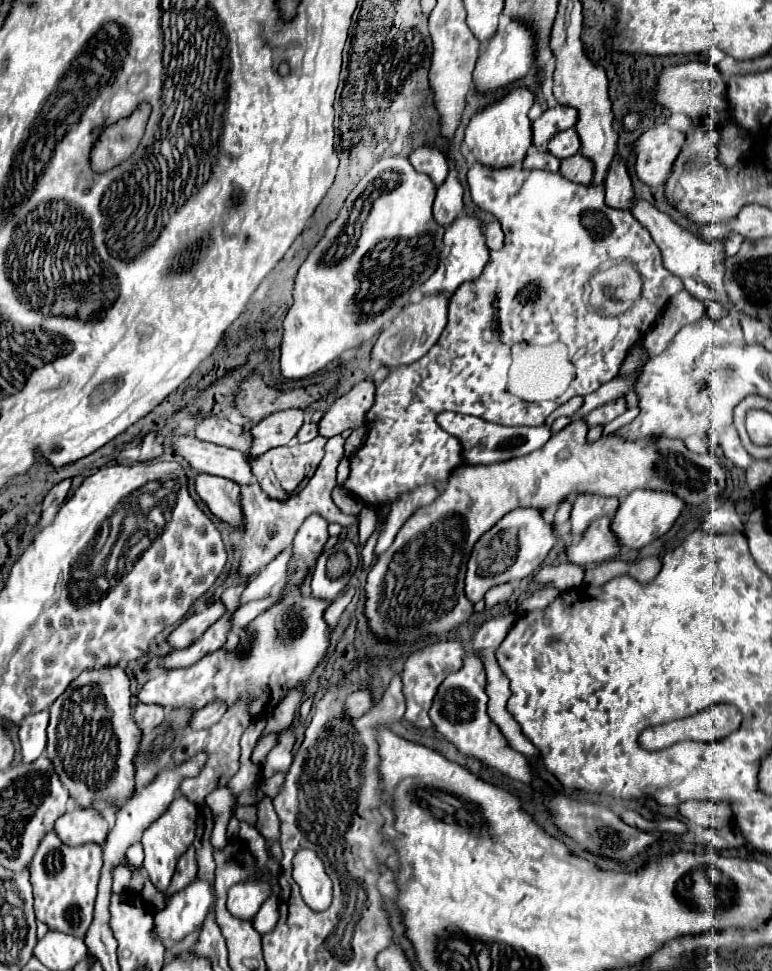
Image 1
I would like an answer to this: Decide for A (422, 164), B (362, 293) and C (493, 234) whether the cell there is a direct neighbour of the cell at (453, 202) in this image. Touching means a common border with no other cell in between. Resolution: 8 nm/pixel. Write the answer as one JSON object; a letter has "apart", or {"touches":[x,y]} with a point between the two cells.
{"A":{"touches":[446,175]},"B":{"touches":[432,212]},"C":"apart"}

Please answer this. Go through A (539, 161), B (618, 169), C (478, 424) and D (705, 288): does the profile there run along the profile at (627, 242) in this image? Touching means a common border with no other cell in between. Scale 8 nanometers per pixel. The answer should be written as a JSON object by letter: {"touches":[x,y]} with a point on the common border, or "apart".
{"A":{"touches":[539,169]},"B":{"touches":[611,205]},"C":{"touches":[478,417]},"D":{"touches":[658,248]}}

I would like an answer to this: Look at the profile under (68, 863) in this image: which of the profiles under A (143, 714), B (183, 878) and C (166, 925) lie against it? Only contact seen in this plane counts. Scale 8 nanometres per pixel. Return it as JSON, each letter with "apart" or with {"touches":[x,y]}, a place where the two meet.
{"A":"apart","B":"apart","C":"apart"}

